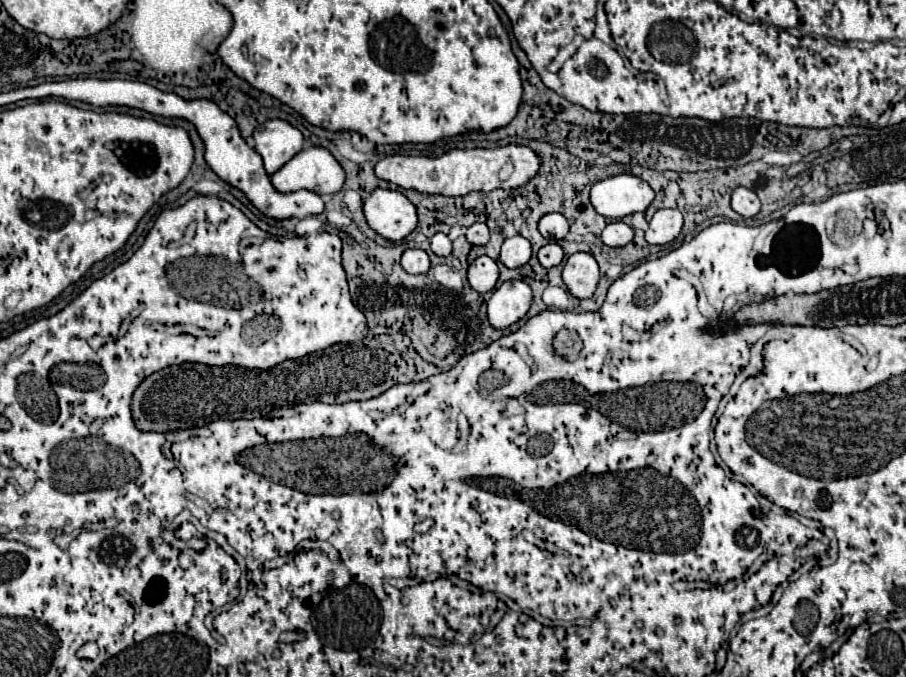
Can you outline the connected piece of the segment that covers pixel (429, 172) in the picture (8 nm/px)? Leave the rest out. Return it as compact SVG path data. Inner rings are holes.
M508 144L496 148L452 148L440 156L386 156L376 164L376 176L398 184L400 188L412 188L424 194L444 194L444 196L464 196L472 190L490 192L496 188L518 188L532 180L540 170L540 156L522 144ZM512 160L514 174L508 180L500 180L500 168Z

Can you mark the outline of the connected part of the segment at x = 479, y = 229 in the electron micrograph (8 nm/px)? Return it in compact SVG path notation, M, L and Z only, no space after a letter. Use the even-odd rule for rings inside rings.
M476 222L476 224L472 224L472 226L466 230L466 238L468 238L468 242L474 244L474 246L482 246L482 244L486 244L488 238L490 238L488 226L486 226L484 222Z

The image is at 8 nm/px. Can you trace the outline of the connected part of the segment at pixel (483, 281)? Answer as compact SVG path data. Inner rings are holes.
M478 256L468 266L468 282L476 292L488 292L496 286L498 280L498 266L488 256Z

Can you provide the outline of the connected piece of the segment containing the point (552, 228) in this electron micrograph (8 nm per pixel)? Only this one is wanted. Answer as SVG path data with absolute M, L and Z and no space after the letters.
M558 212L544 214L544 216L540 218L540 222L538 222L540 234L542 234L546 240L554 240L554 242L562 240L562 238L568 234L568 228L570 228L568 220L566 220L562 214L558 214Z

